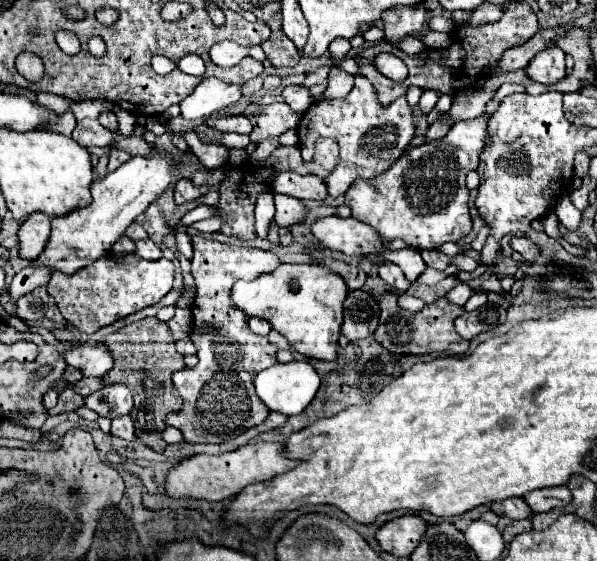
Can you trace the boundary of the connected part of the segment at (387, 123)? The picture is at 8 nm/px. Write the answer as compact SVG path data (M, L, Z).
M355 76L355 86L345 100L317 100L303 114L303 122L297 126L299 148L305 162L313 160L315 142L319 138L339 140L339 162L333 172L327 174L325 184L329 196L343 196L355 178L375 178L387 170L413 140L413 108L407 104L405 96L397 98L389 106L383 106L377 100L377 92L365 76Z

